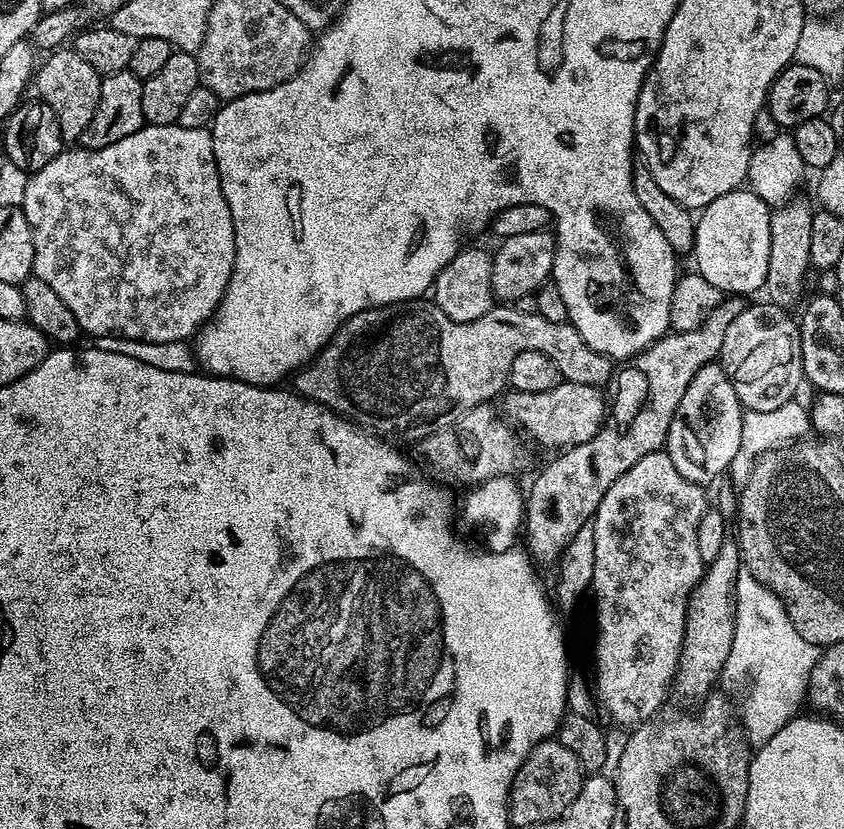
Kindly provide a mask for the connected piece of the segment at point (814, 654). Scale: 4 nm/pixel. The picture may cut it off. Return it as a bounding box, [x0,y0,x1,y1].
[718,570,821,749]

